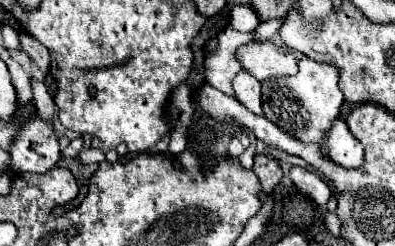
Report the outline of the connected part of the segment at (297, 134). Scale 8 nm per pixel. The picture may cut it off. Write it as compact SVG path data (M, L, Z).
M300 58L298 62L298 74L292 78L270 78L262 82L262 108L264 108L264 116L268 120L272 120L276 126L280 126L284 132L292 134L294 138L310 144L316 142L324 148L322 138L324 132L330 128L330 122L340 114L340 106L344 104L344 96L342 90L338 88L338 66L334 64L322 64L322 62L314 62L310 58Z

